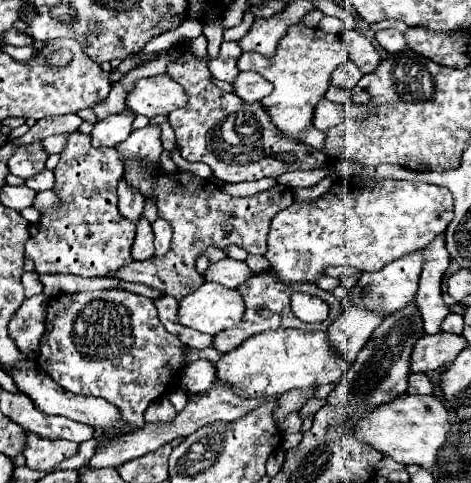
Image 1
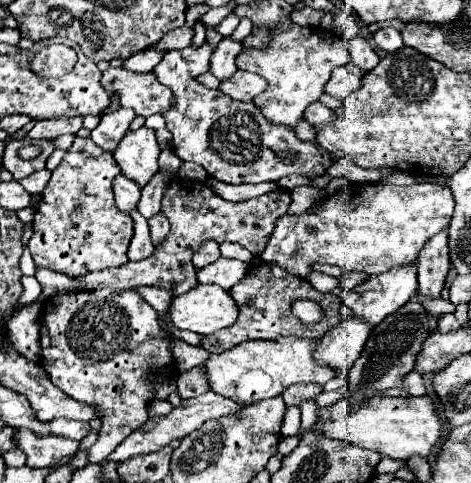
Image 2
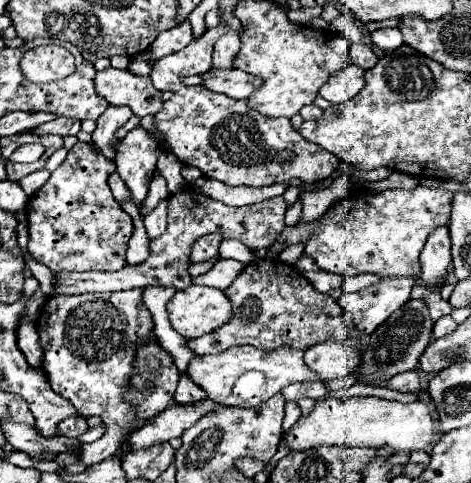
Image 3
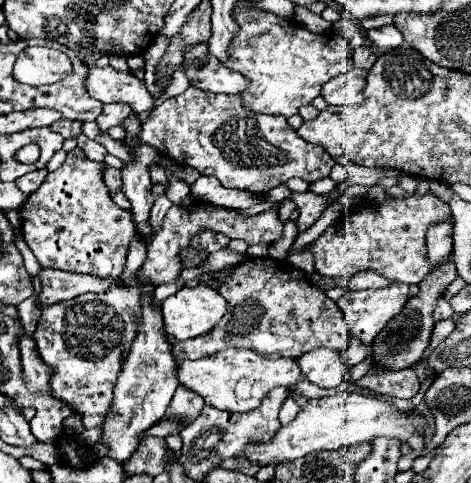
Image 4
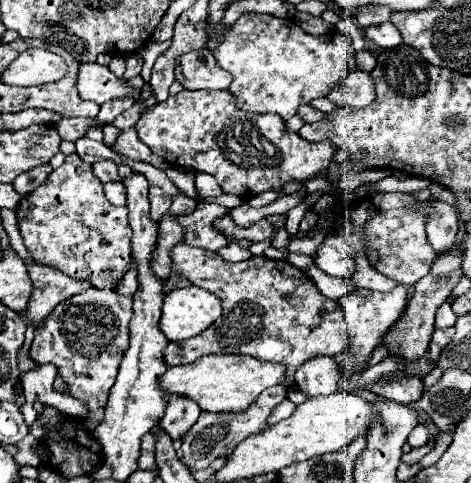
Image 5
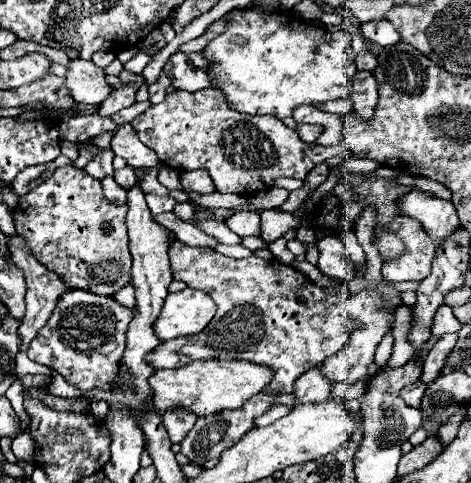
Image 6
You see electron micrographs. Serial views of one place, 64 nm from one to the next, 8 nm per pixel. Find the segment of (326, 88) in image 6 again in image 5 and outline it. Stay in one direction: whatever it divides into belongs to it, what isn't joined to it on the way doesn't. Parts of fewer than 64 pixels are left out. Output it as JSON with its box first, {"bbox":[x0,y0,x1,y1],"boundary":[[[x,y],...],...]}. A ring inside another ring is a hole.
{"bbox":[214,14,356,120],"boundary":[[[242,14],[236,24],[232,26],[232,32],[224,36],[220,42],[220,48],[214,50],[216,62],[228,70],[234,80],[230,92],[236,96],[238,106],[246,112],[274,112],[280,114],[284,120],[296,114],[298,106],[308,104],[314,98],[322,98],[328,94],[330,86],[340,82],[350,70],[356,68],[354,62],[354,50],[350,46],[350,38],[340,32],[328,32],[322,36],[312,36],[302,30],[298,20],[294,18],[278,18],[272,14]]]}

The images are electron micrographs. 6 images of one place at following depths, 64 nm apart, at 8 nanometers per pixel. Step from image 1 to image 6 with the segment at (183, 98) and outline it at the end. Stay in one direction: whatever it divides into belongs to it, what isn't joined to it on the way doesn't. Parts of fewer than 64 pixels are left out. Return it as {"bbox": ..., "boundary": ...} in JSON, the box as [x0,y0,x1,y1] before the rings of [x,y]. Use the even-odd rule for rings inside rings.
{"bbox":[66,60,112,104],"boundary":[[[72,60],[66,72],[66,84],[76,102],[102,104],[110,94],[112,86],[106,82],[106,72],[92,60]]]}

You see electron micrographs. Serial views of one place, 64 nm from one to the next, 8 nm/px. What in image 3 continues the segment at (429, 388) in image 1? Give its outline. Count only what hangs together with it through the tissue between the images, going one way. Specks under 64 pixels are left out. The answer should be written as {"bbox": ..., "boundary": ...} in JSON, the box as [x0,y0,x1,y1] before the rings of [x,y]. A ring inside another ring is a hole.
{"bbox":[386,370,420,394],"boundary":[[[410,370],[410,372],[402,372],[400,376],[394,376],[386,388],[394,388],[394,390],[400,390],[400,392],[412,392],[412,394],[420,394],[420,378],[418,378],[418,372],[416,370]]]}

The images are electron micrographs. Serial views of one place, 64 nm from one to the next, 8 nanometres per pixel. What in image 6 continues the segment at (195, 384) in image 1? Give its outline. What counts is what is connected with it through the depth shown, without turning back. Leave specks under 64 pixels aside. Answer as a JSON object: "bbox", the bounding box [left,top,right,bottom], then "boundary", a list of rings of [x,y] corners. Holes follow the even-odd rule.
{"bbox":[162,408,198,442],"boundary":[[[170,408],[162,416],[162,422],[164,422],[172,442],[182,442],[184,436],[196,424],[196,420],[198,420],[198,416],[188,408]]]}

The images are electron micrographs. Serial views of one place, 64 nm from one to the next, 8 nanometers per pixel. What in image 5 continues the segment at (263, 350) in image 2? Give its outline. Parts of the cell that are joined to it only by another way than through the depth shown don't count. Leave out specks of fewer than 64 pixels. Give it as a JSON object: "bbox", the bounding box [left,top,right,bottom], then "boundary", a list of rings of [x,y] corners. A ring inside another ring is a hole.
{"bbox":[162,354,286,412],"boundary":[[[210,354],[192,364],[178,364],[168,368],[162,376],[162,388],[170,394],[194,398],[202,410],[208,412],[244,412],[248,410],[264,388],[284,384],[286,366],[256,360],[246,354]]]}

